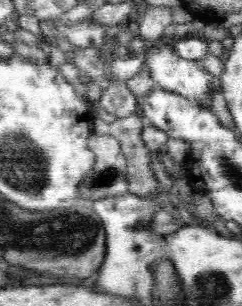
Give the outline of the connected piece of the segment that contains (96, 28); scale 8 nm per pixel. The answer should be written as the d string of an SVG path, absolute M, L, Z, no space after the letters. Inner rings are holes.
M85 20L71 26L57 22L56 26L55 38L64 37L76 48L98 48L105 37L107 38L108 27L92 20Z

